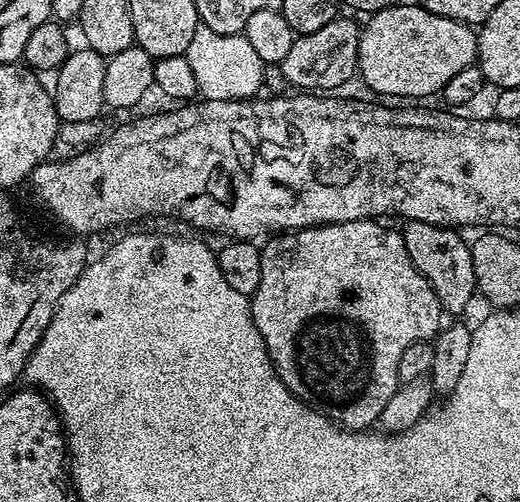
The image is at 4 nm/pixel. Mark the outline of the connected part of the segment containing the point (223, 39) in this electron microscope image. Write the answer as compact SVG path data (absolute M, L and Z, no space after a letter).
M200 25L197 33L193 33L193 41L189 41L186 57L189 69L193 69L198 94L204 99L250 99L258 96L264 86L265 65L242 33L215 33L213 29Z

